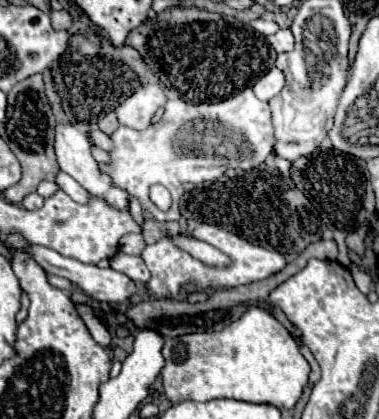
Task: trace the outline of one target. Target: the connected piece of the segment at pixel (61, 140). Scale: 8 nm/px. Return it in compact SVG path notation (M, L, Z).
M58 122L58 124L56 124L56 136L54 136L54 150L56 150L56 160L58 160L60 170L64 170L66 174L70 174L70 176L72 176L76 182L80 182L90 194L104 198L108 204L112 204L112 206L118 208L118 210L122 210L122 208L128 206L128 194L126 194L124 190L112 186L112 180L98 170L96 160L94 160L92 154L90 154L90 142L88 142L88 138L86 138L84 132L80 132L80 130L78 130L76 126L72 126L72 124L62 124L62 122Z

